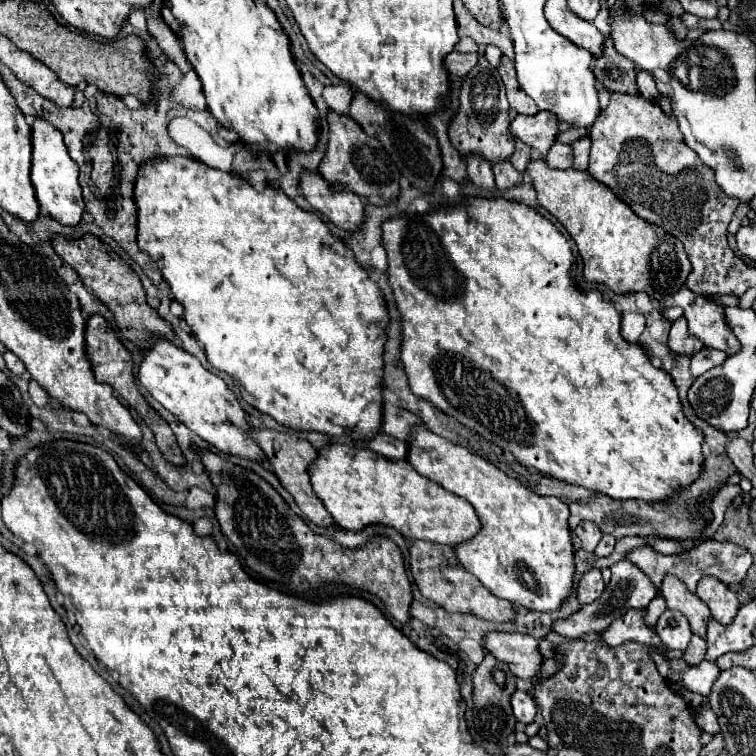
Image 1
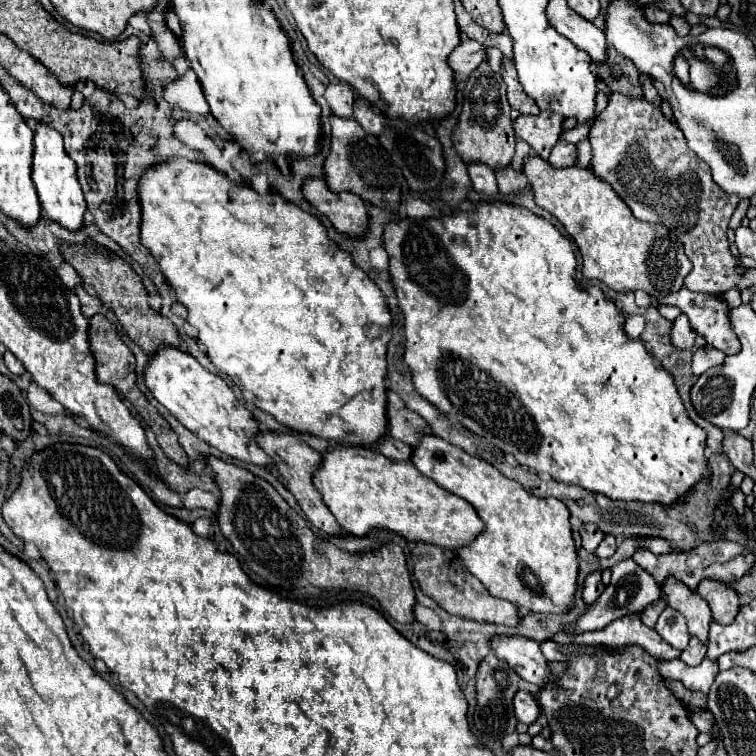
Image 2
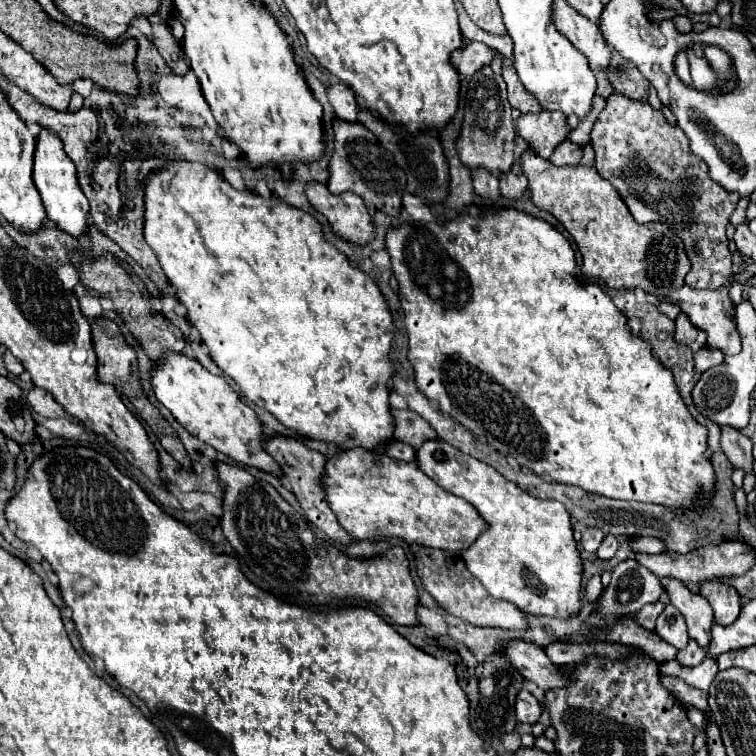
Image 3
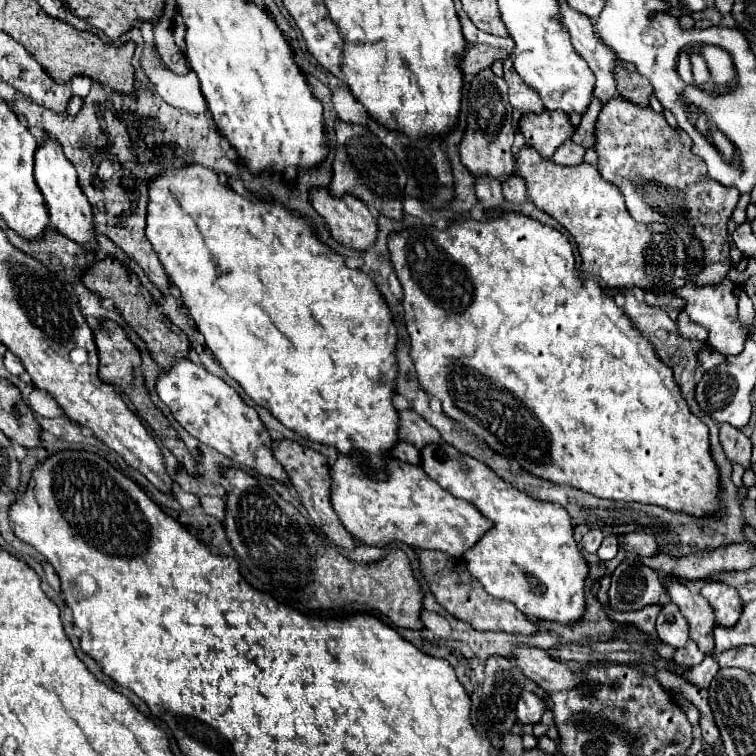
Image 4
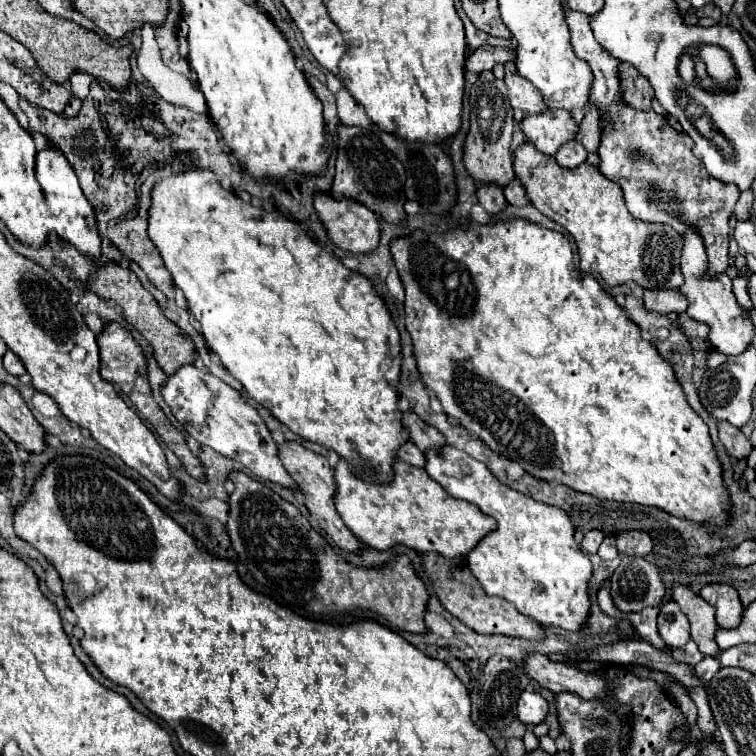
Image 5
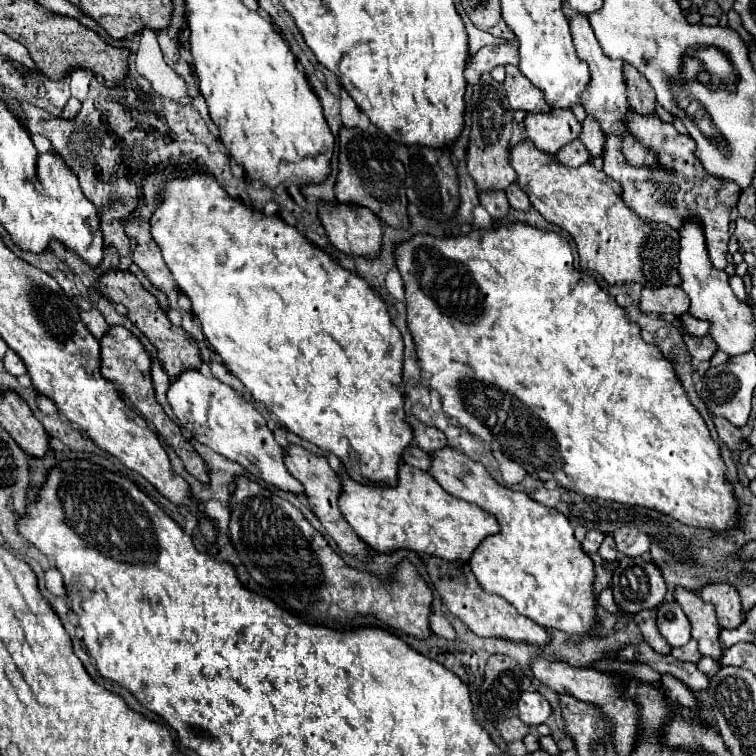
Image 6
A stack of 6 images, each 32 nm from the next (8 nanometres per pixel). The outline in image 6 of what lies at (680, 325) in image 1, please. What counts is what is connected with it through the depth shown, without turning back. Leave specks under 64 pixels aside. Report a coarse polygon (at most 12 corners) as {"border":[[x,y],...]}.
{"border":[[680,316],[684,330],[696,338],[706,336],[710,324],[690,316]]}

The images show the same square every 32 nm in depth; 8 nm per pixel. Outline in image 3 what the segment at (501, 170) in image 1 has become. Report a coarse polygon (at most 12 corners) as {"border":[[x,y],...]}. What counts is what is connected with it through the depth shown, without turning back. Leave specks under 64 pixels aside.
{"border":[[514,172],[498,176],[506,198],[522,198],[528,188],[526,176]]}

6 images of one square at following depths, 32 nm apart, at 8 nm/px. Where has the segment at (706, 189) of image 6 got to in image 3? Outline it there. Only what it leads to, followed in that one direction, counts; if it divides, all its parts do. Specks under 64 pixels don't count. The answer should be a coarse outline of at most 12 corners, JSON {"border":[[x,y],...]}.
{"border":[[612,94],[594,168],[638,222],[684,242],[686,284],[736,282],[740,200],[678,126]]}

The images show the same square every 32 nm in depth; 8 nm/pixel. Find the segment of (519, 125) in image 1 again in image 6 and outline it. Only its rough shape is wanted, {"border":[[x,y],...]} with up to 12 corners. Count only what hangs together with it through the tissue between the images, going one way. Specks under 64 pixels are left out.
{"border":[[570,109],[528,114],[524,130],[538,150],[554,154],[578,138]]}

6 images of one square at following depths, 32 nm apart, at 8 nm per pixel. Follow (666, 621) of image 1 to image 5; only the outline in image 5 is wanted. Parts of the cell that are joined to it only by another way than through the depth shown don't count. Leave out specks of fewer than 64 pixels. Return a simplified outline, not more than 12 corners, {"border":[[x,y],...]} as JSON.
{"border":[[664,602],[658,632],[666,646],[690,640],[690,624],[676,602]]}

